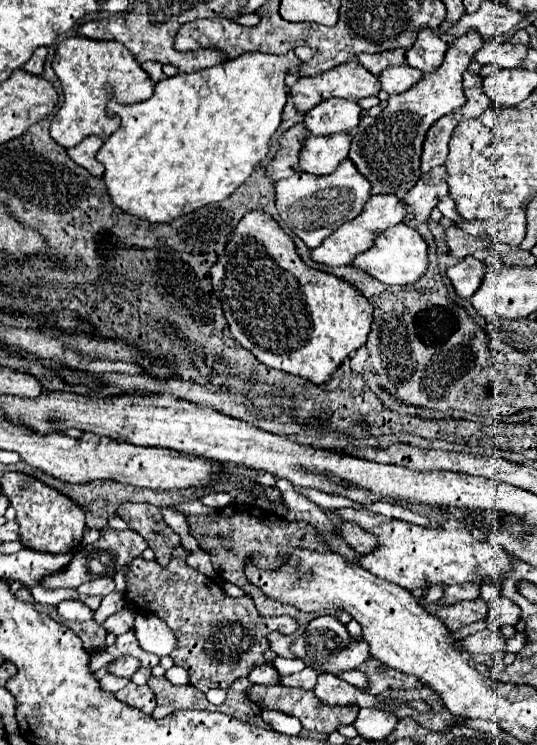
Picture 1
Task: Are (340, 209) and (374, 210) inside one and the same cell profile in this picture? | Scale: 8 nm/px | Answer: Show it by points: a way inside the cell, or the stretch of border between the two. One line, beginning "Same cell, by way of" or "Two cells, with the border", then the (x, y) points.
Two cells, with the border (312, 249), (320, 246), (342, 224), (350, 222), (350, 220), (359, 216), (371, 195)

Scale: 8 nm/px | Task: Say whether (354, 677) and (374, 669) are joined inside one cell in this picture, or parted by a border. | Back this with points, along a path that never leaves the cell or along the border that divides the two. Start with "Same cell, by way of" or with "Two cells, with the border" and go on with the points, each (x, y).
Two cells, with the border (357, 669), (361, 670), (361, 673), (364, 673), (366, 675), (366, 678), (369, 682), (369, 685), (367, 685), (367, 687), (359, 687)

